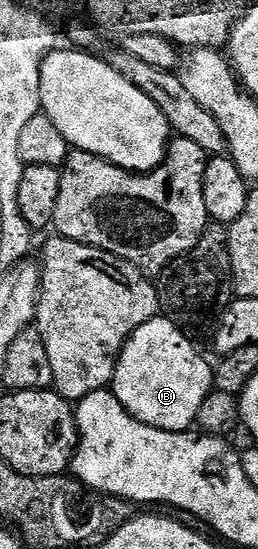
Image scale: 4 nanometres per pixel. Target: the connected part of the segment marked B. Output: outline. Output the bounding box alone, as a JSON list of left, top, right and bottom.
[111,316,239,434]

